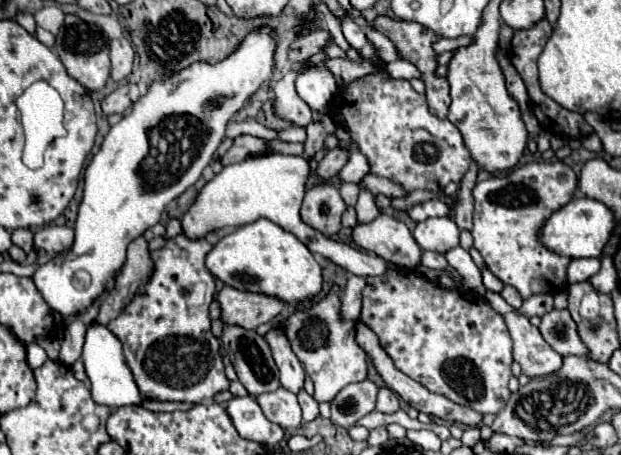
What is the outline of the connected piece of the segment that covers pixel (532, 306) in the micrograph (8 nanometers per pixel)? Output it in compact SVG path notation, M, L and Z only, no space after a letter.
M538 293L538 295L532 295L528 299L524 299L522 307L516 309L516 313L522 313L526 317L532 317L536 313L544 315L552 309L552 295L550 293Z

